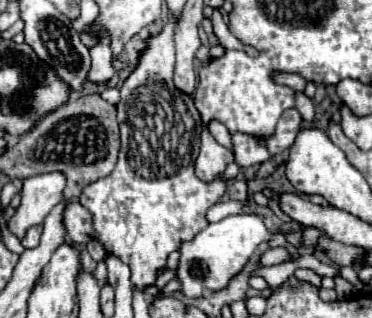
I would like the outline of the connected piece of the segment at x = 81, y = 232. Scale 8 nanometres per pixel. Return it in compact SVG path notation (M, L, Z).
M71 201L65 209L65 227L75 243L89 243L93 239L91 213L79 201Z

